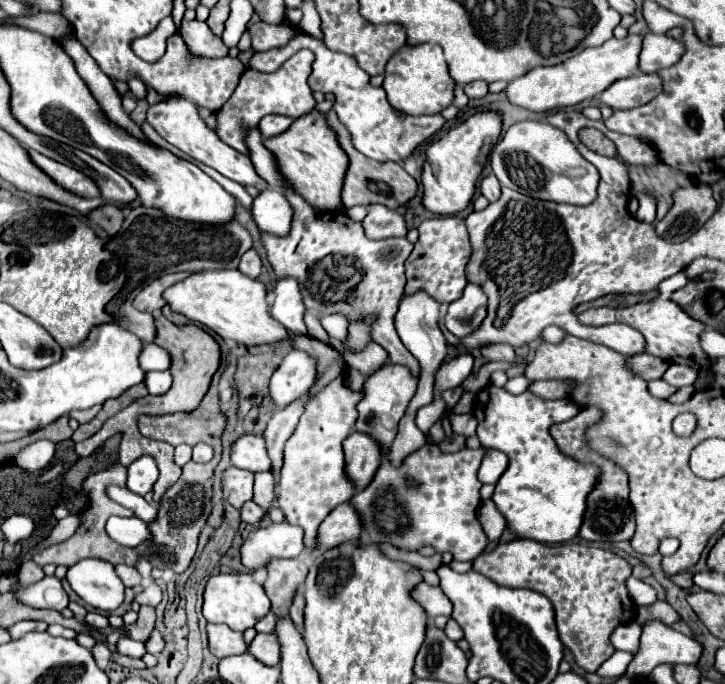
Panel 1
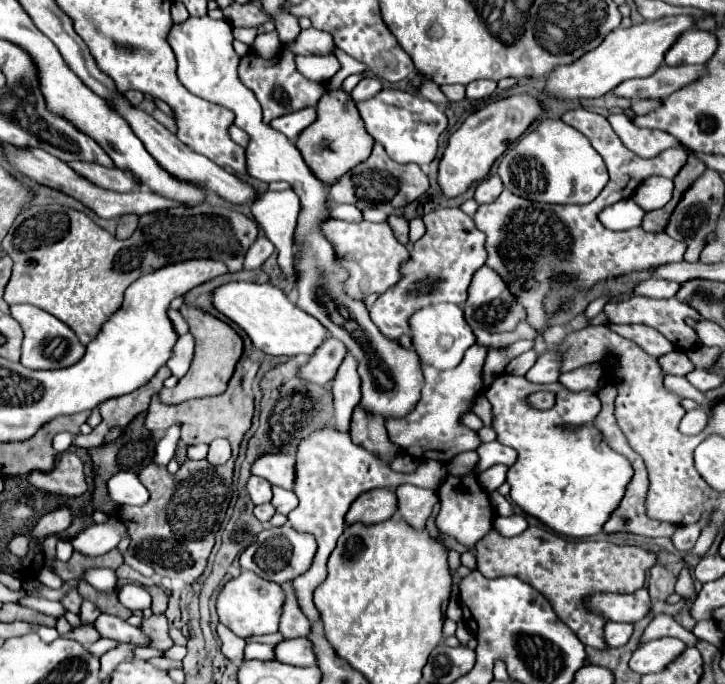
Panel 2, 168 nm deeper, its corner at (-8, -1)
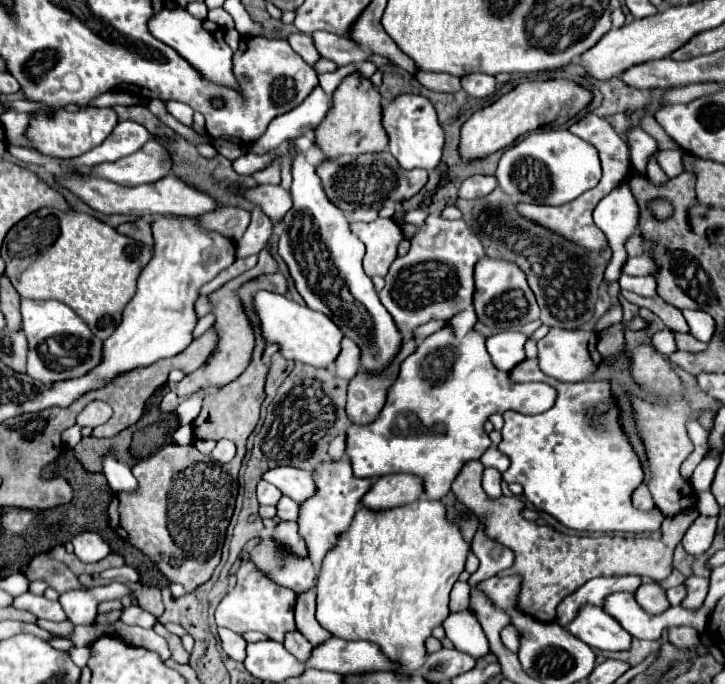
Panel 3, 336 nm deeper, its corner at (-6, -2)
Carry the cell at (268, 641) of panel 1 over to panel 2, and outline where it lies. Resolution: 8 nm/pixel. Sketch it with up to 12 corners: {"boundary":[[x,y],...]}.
{"boundary":[[286,639],[276,645],[276,659],[296,667],[316,665],[312,641]]}

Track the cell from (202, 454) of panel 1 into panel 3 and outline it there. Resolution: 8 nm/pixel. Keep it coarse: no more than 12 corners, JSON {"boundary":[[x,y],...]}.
{"boundary":[[218,440],[212,458],[230,462],[236,452],[234,442]]}

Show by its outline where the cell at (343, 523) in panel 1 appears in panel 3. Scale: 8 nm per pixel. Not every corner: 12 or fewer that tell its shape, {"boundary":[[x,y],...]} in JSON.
{"boundary":[[408,474],[380,476],[364,494],[368,510],[410,506],[424,494]]}

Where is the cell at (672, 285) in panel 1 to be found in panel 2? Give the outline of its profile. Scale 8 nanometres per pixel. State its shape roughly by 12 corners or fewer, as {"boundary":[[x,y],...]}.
{"boundary":[[650,277],[634,287],[644,297],[674,297],[680,283]]}

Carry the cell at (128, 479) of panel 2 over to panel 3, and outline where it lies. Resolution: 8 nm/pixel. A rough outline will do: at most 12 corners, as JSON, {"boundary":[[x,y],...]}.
{"boundary":[[110,454],[104,458],[104,476],[112,492],[132,494],[138,482],[130,466]]}

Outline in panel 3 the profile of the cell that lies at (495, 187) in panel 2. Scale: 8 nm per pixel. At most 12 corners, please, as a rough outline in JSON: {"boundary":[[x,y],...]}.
{"boundary":[[470,176],[458,196],[484,198],[498,186],[494,176]]}

